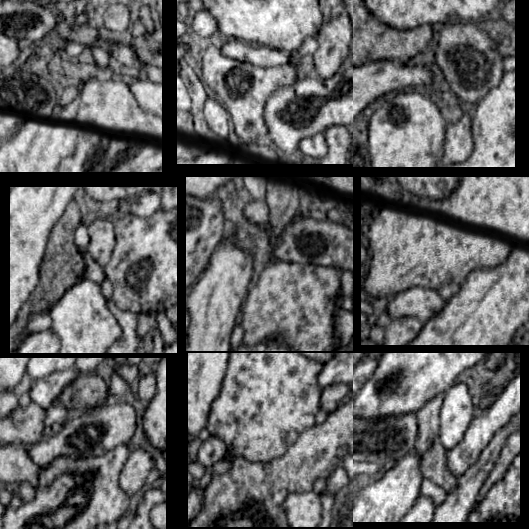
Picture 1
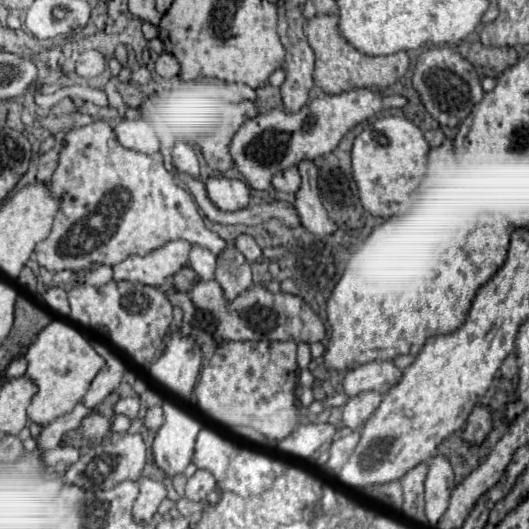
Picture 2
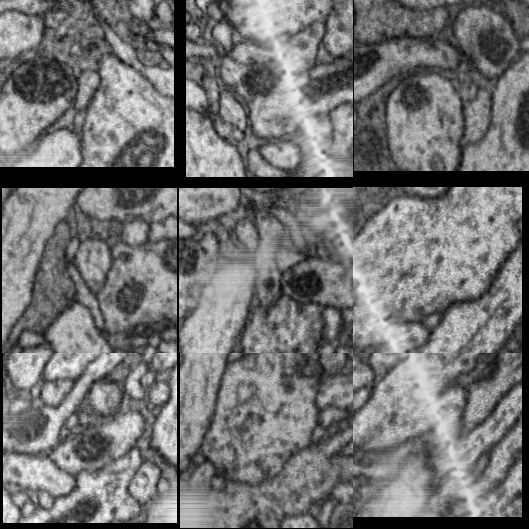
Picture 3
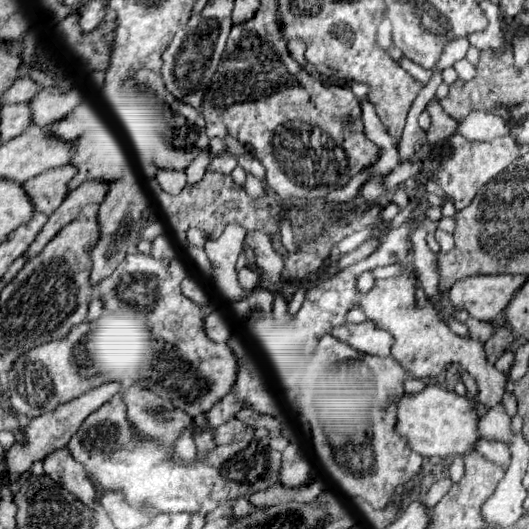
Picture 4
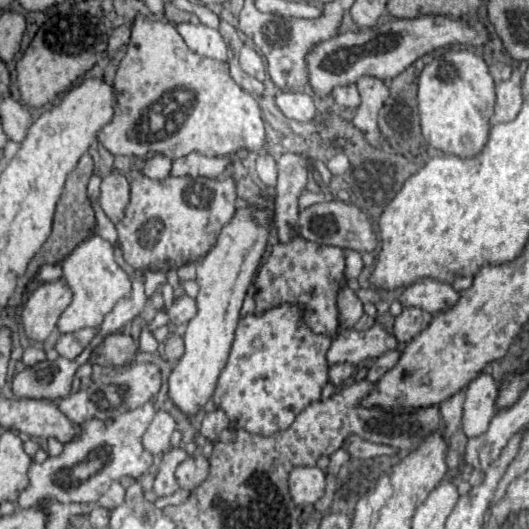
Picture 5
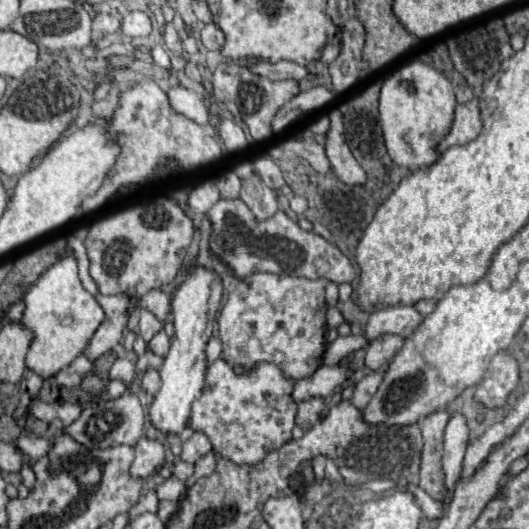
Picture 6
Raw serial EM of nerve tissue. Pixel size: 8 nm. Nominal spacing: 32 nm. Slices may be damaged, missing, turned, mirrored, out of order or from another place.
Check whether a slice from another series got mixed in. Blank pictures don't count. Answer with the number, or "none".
4

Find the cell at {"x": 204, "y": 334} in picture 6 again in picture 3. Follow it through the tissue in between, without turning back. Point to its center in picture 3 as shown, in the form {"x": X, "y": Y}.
{"x": 208, "y": 337}

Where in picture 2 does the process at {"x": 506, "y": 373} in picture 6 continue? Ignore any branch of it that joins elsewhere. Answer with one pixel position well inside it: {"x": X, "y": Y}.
{"x": 479, "y": 424}

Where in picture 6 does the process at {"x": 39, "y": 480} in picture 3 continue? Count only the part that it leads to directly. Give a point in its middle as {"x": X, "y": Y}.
{"x": 7, "y": 457}

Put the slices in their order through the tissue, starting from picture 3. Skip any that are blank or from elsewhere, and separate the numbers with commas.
3, 5, 1, 2, 6

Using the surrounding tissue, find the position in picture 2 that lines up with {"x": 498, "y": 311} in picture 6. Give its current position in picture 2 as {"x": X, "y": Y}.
{"x": 476, "y": 358}

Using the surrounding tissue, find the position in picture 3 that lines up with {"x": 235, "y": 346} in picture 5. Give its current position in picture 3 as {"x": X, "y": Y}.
{"x": 222, "y": 395}

